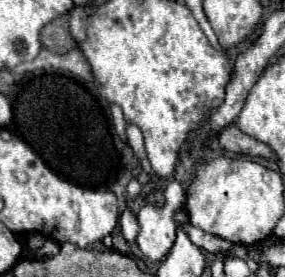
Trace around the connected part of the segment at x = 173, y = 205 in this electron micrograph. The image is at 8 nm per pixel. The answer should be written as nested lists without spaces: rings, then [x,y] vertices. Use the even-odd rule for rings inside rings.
[[[174,180],[164,190],[162,206],[144,204],[142,210],[136,214],[140,224],[136,244],[140,252],[150,260],[162,260],[170,252],[176,240],[174,216],[184,206],[184,202],[186,202],[186,194],[182,186]]]

